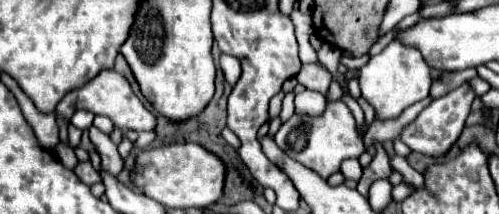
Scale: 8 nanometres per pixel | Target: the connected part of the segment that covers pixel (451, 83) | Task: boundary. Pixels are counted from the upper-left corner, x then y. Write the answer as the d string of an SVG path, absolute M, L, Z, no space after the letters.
M463 69L459 73L445 73L443 77L435 79L433 81L433 87L431 87L431 95L433 97L441 97L441 95L447 95L449 91L461 87L465 81L473 79L477 75L475 69Z

